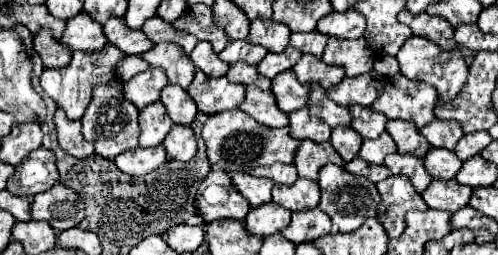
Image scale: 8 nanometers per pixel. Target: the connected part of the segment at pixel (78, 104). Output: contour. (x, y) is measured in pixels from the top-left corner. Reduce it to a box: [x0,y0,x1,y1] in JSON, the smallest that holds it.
[40,44,124,120]

